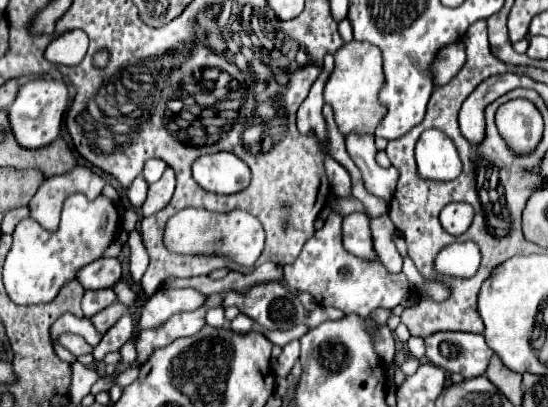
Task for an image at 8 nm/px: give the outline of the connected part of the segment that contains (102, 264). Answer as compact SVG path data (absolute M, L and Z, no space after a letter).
M99 258L79 270L77 280L85 290L111 288L121 278L121 262L117 258Z

